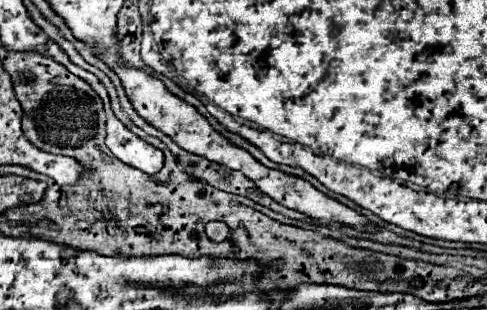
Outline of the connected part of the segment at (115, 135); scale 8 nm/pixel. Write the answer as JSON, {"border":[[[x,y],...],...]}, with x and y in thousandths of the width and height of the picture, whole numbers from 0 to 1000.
{"border":[[[209,319],[218,358],[218,474],[251,526],[287,545],[292,558],[324,558],[337,539],[337,500],[329,481],[304,468],[271,423],[263,423],[230,365],[226,332]]]}

